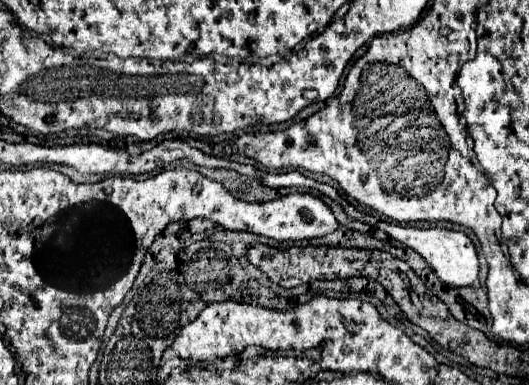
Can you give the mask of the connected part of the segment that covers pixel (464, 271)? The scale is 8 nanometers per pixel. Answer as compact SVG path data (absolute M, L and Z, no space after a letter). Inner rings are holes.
M354 207L354 215L350 215L354 219L360 219L372 227L378 227L380 231L386 231L392 239L400 241L402 245L418 251L426 263L436 271L436 275L448 283L448 285L454 285L454 287L468 287L472 285L476 279L478 279L478 271L480 271L480 265L478 265L478 257L476 257L476 247L472 245L472 241L468 239L466 233L462 231L452 231L452 229L416 229L416 227L400 227L400 225L394 225L394 223L388 223L380 217L372 217L372 215L366 215L366 213L360 213L356 207Z

